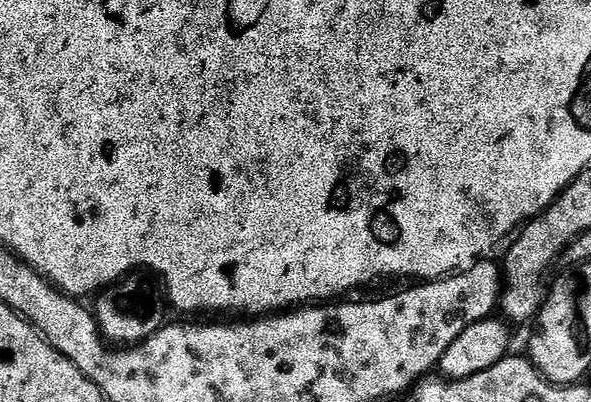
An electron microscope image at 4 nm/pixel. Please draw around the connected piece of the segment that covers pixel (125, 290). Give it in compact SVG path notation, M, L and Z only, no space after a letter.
M149 271L132 272L126 277L121 277L119 281L113 281L112 284L107 285L97 294L96 300L98 302L92 305L92 316L98 322L99 333L114 347L140 345L152 335L156 335L156 331L160 331L168 321L168 317L166 317L166 309L168 310L166 287L157 273Z

